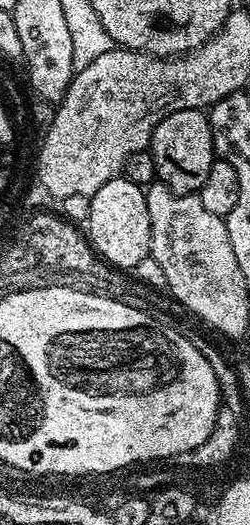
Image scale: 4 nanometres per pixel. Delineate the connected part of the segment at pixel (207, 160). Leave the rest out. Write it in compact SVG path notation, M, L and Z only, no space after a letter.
M181 110L172 112L152 132L148 151L155 162L157 181L163 182L170 190L178 194L193 194L204 184L212 164L216 161L214 154L216 132L210 126L209 117L201 110Z

